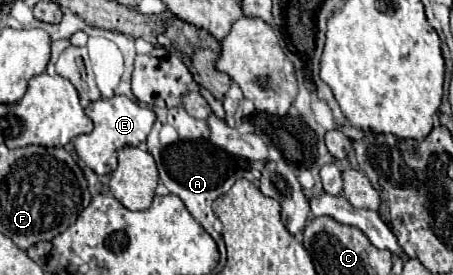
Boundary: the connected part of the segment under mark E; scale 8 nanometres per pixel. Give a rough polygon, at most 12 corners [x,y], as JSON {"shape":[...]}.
{"shape":[[121,94],[91,102],[91,134],[79,158],[97,174],[117,168],[117,150],[145,142],[153,108]]}

